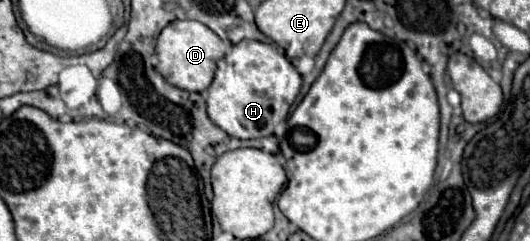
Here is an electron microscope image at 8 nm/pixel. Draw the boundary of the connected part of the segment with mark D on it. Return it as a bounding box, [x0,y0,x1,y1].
[156,21,226,93]

